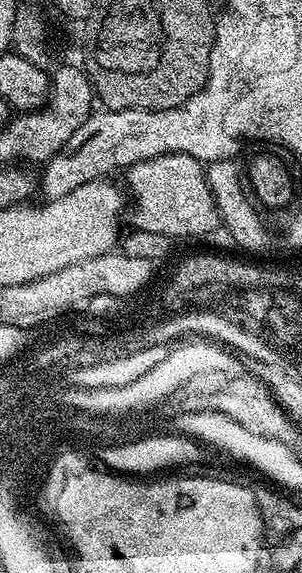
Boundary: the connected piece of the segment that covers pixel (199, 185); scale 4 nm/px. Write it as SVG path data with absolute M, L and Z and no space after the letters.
M164 154L128 167L132 225L143 232L163 233L172 240L204 239L205 234L222 223L205 171L197 158L186 154Z

